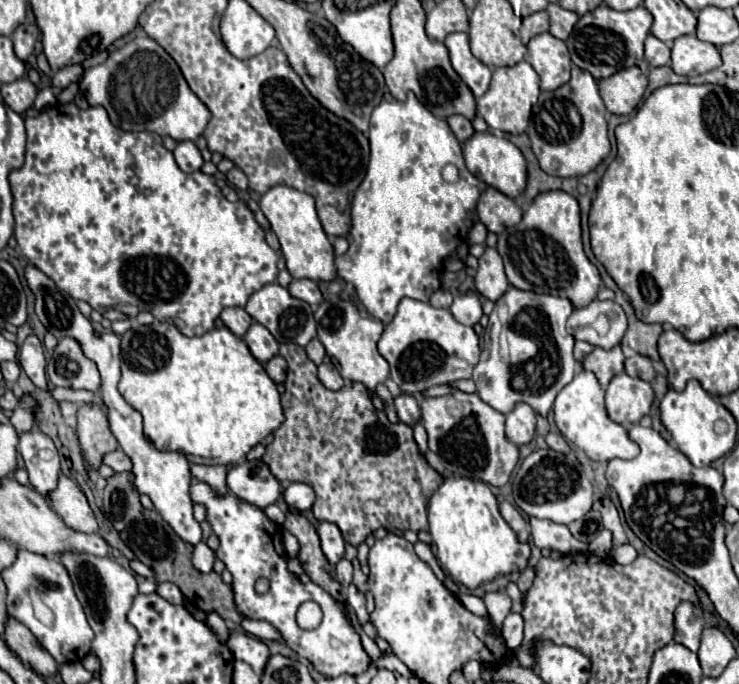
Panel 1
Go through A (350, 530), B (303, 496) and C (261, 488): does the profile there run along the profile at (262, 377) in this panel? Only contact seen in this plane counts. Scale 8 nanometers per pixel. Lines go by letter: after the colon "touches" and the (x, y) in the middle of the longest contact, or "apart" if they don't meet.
A: touches (283, 413)
B: apart
C: touches (237, 463)

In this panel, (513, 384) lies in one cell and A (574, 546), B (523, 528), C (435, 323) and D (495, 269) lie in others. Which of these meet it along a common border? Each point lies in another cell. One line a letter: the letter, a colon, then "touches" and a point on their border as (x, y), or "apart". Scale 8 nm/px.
A: apart
B: apart
C: touches (478, 360)
D: touches (502, 294)

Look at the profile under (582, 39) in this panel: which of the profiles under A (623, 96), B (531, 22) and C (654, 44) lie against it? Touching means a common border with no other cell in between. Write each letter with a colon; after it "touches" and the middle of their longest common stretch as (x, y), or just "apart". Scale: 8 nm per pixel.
A: touches (617, 72)
B: apart
C: touches (643, 45)

